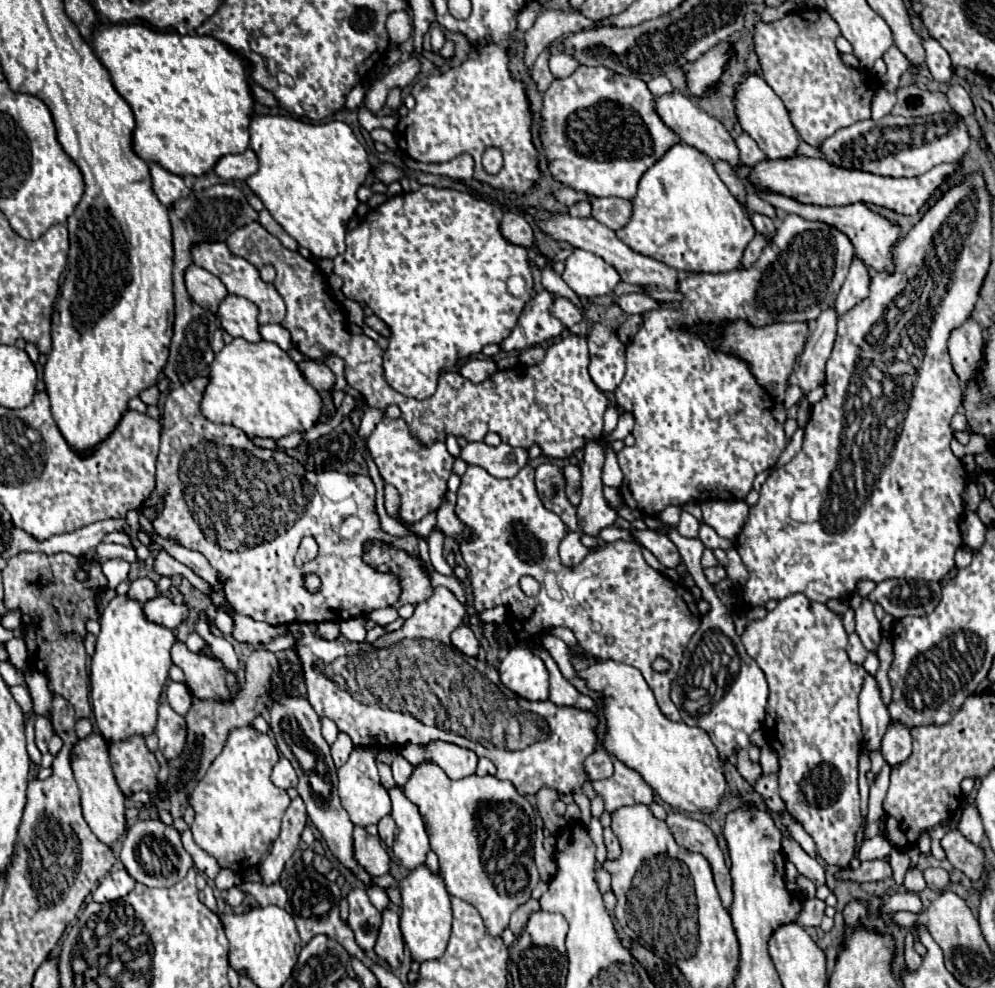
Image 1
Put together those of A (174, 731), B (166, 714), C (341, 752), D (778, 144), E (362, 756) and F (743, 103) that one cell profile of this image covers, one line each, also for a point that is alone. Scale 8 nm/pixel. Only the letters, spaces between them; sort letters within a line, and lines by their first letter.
A B
C
D F
E

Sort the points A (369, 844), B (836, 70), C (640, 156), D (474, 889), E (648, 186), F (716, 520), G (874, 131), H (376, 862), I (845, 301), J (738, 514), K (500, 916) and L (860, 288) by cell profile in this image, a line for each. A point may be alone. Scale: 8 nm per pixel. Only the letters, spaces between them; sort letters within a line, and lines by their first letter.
A H
B
C
D K
E
F J
G
I L

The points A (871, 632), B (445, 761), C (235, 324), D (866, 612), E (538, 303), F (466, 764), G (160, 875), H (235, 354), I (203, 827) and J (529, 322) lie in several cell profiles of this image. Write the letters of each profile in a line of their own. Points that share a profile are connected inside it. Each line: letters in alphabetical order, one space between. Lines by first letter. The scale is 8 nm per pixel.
A D
B F
C
E J
G
H
I

